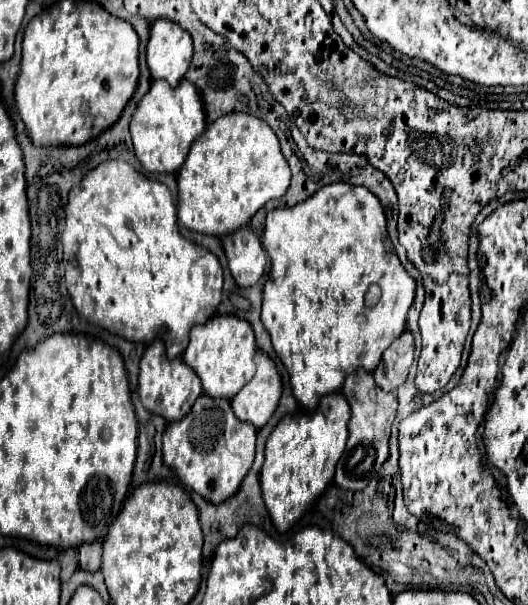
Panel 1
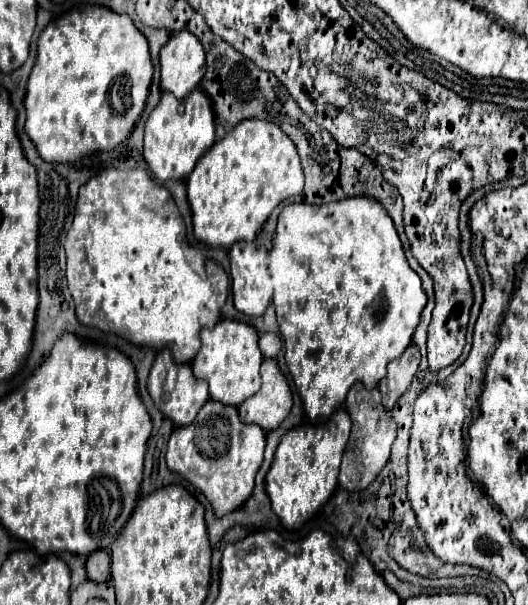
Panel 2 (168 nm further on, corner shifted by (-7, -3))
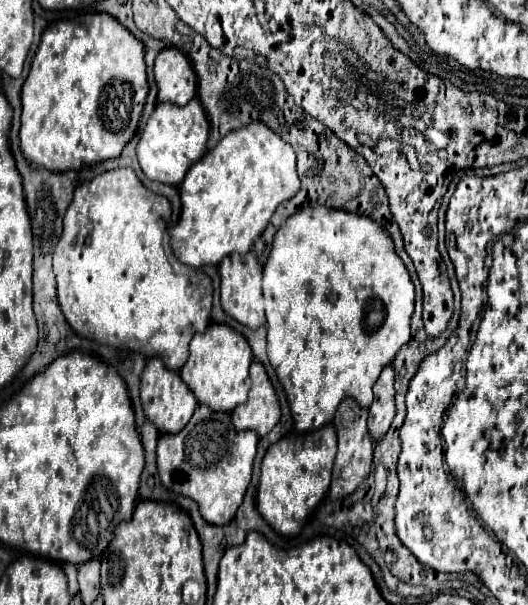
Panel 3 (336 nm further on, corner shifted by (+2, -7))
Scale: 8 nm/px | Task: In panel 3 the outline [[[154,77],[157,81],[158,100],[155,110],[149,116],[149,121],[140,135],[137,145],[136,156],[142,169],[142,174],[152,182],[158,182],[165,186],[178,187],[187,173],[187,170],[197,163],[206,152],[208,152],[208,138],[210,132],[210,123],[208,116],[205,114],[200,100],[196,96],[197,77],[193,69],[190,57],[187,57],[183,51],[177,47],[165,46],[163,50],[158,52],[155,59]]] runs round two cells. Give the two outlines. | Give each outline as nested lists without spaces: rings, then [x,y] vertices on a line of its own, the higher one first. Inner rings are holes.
[[[165,46],[158,52],[155,59],[154,77],[157,81],[159,102],[171,102],[177,106],[185,106],[191,99],[196,98],[197,77],[190,57],[177,47]]]
[[[196,97],[185,106],[158,102],[148,120],[136,148],[142,174],[152,182],[178,187],[183,182],[187,170],[208,152],[210,132],[208,116]]]

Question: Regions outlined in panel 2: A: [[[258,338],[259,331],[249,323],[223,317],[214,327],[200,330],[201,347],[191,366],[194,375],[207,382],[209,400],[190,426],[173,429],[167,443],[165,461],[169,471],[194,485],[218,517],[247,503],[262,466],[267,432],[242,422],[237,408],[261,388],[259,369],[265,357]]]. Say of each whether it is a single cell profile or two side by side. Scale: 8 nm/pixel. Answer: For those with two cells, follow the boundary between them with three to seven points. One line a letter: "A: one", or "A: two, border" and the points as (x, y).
A: two, border (209, 399), (233, 405), (236, 408)

